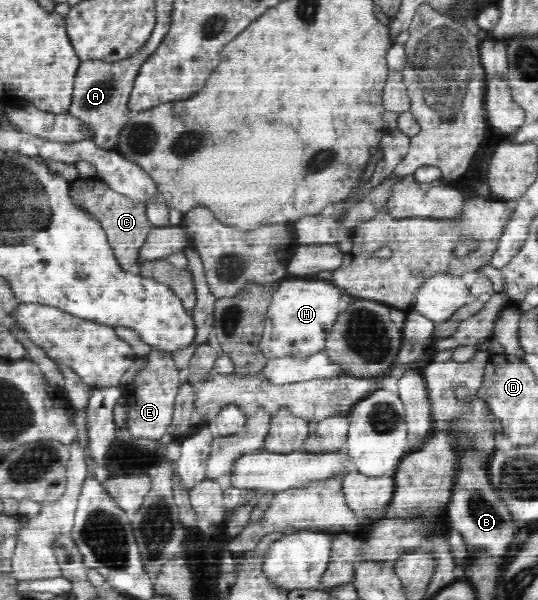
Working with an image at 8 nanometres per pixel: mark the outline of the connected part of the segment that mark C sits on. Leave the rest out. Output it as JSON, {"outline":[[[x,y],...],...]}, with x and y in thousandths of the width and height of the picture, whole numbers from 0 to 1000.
{"outline":[[[145,295],[130,305],[128,322],[134,322],[134,335],[149,335],[164,357],[190,377],[199,388],[201,405],[214,422],[217,437],[227,448],[242,450],[253,443],[260,413],[268,408],[279,383],[286,378],[273,362],[273,342],[266,335],[245,335],[240,328],[212,318],[182,295]]]}

